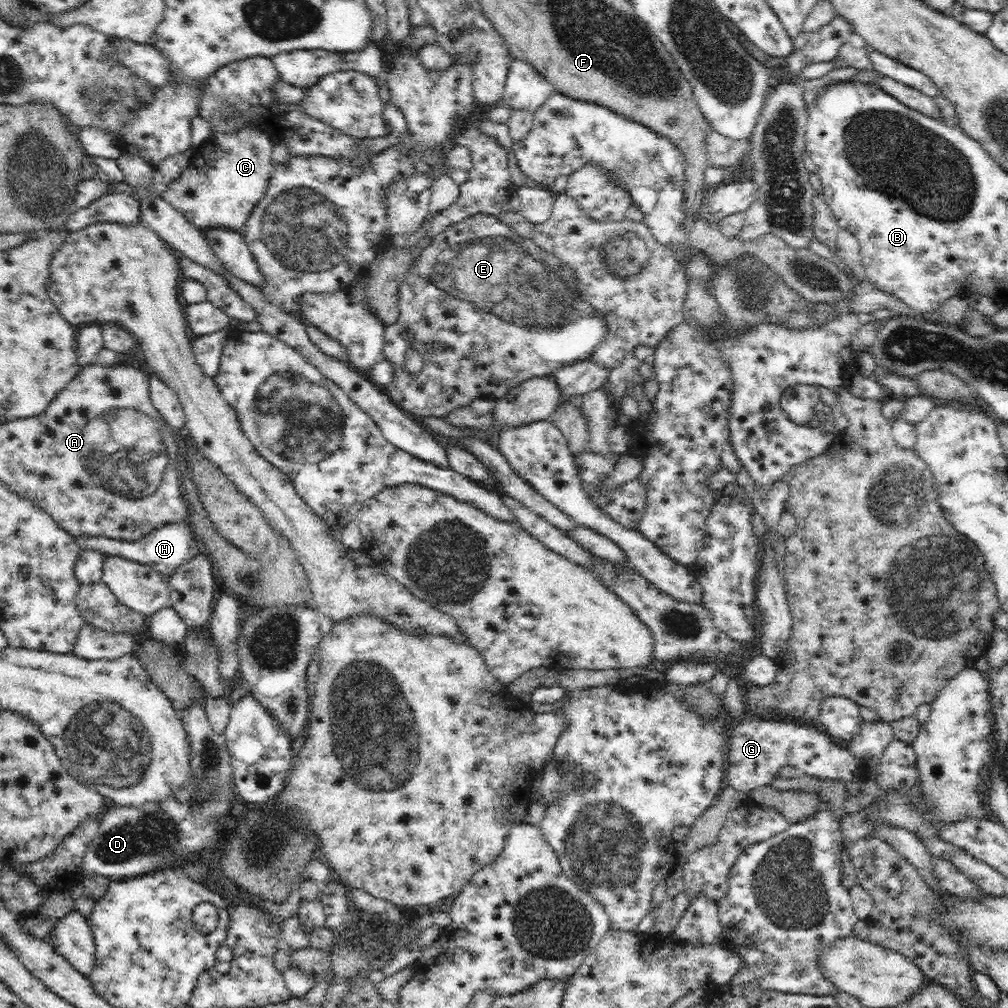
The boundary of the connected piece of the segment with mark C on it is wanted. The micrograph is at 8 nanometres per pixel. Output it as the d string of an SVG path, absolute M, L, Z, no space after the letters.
M244 127L239 135L225 135L214 141L216 160L207 162L202 169L191 166L182 170L180 177L167 186L161 194L162 199L172 205L190 224L200 230L224 228L239 231L250 219L254 208L264 199L271 173L273 172L273 142L270 134L265 134L256 127Z

